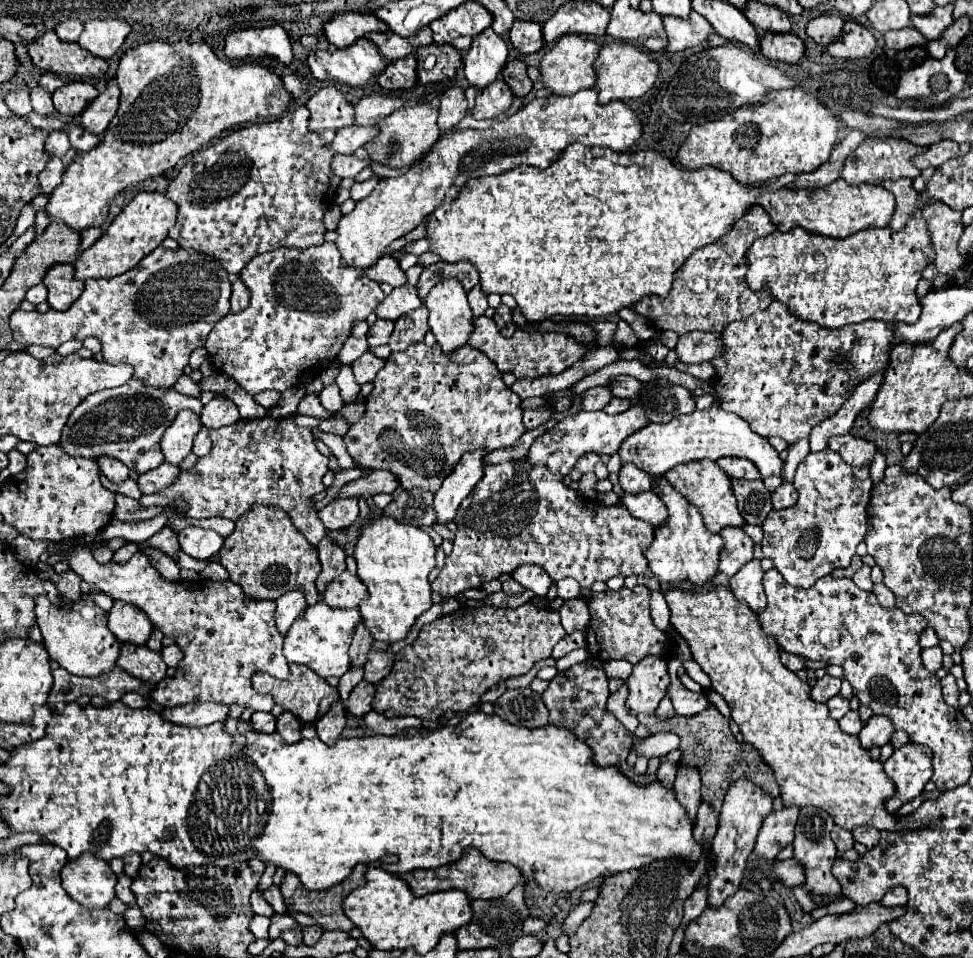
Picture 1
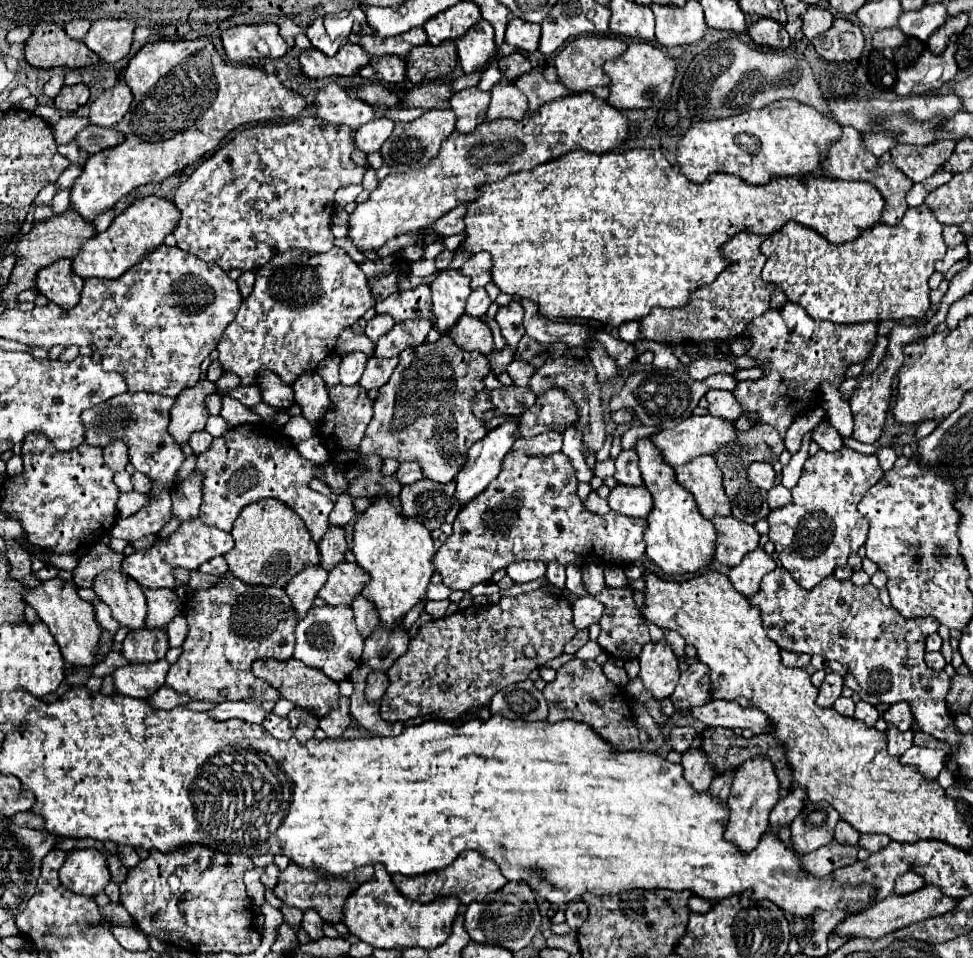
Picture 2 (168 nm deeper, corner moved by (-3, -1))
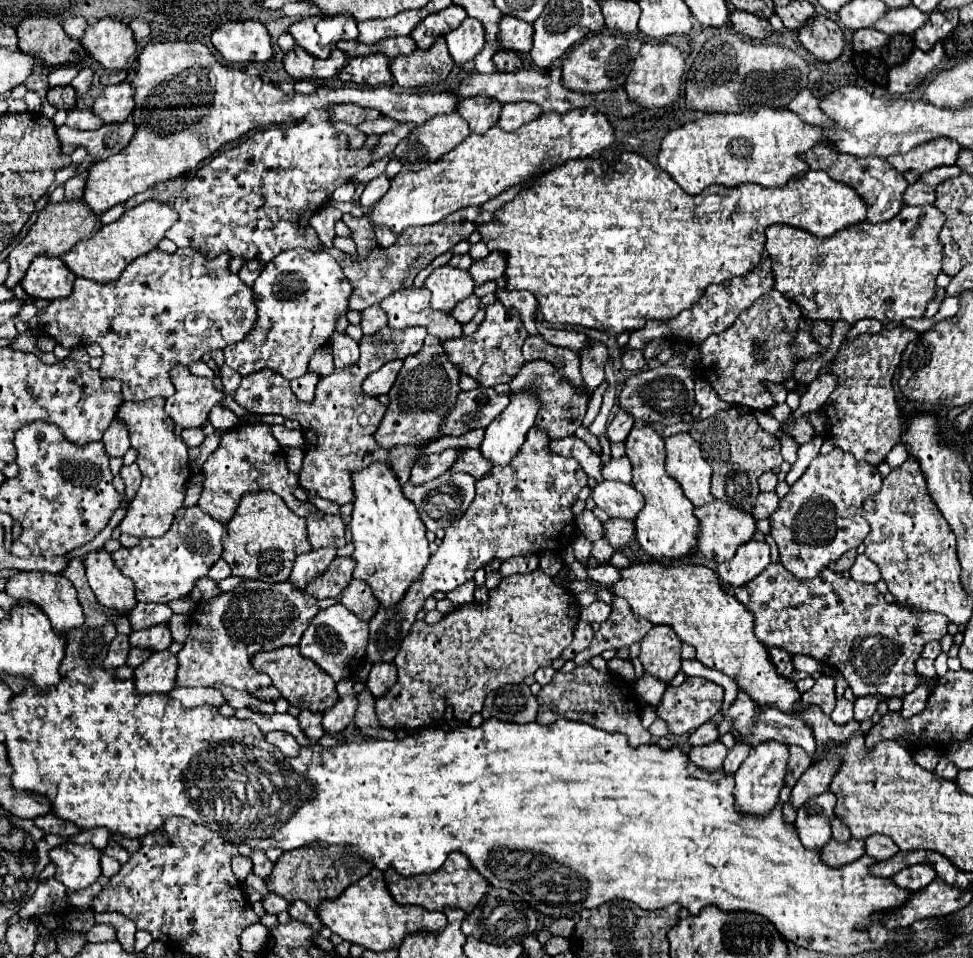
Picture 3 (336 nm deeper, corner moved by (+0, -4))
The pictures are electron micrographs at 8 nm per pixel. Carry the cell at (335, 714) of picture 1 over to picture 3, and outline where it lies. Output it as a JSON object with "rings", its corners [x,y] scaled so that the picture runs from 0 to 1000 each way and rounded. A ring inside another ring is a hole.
{"rings":[[[361,709],[348,711],[346,723],[348,723],[348,730],[346,730],[344,738],[332,744],[332,761],[338,767],[353,763],[363,753],[363,746],[367,740],[367,730],[363,723],[363,711]]]}

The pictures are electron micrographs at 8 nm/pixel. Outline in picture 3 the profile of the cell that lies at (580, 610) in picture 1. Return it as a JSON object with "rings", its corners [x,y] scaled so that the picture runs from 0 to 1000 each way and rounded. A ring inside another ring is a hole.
{"rings":[[[609,627],[607,632],[601,632],[597,634],[597,640],[595,640],[595,646],[601,648],[601,650],[620,650],[628,640],[628,634],[620,627]]]}

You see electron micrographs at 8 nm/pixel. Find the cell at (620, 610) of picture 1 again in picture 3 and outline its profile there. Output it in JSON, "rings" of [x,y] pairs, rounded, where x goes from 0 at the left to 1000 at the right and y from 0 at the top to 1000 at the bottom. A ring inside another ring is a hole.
{"rings":[[[630,623],[628,642],[622,650],[618,650],[616,659],[612,661],[607,673],[591,684],[591,692],[603,692],[607,686],[618,684],[624,677],[638,677],[649,675],[651,671],[659,671],[659,667],[669,659],[669,650],[665,646],[655,646],[646,634],[646,629],[638,623]]]}

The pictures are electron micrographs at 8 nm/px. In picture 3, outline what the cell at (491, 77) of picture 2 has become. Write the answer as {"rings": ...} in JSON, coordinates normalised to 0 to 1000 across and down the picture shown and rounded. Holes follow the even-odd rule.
{"rings":[[[501,45],[501,49],[494,53],[494,57],[490,57],[488,59],[488,72],[492,74],[492,76],[509,76],[511,72],[509,72],[509,68],[507,68],[507,64],[505,64],[505,59],[509,57],[509,53],[513,51],[513,47],[509,47],[509,51]]]}

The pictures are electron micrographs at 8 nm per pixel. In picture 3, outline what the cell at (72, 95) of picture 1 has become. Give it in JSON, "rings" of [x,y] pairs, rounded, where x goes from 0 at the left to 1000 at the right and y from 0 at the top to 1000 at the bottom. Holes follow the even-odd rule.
{"rings":[[[67,89],[67,91],[54,91],[50,93],[48,97],[48,105],[57,112],[57,114],[67,114],[67,116],[73,116],[79,108],[79,97],[75,95],[73,89]]]}

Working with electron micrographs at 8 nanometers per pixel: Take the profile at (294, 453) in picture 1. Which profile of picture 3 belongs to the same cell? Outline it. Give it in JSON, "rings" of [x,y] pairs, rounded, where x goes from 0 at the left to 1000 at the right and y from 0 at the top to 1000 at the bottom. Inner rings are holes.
{"rings":[[[250,442],[233,450],[225,467],[209,483],[209,496],[211,496],[211,502],[209,502],[209,515],[205,521],[205,529],[215,540],[223,542],[227,548],[233,548],[237,544],[252,515],[266,515],[266,513],[281,513],[307,540],[332,538],[332,533],[328,533],[322,525],[303,521],[301,513],[307,510],[307,496],[297,492],[293,473],[287,460],[279,454],[279,448],[274,444]]]}

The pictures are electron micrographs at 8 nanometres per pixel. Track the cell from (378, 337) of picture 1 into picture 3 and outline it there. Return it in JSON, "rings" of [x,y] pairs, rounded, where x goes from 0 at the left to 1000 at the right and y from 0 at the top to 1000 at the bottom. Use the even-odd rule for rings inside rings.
{"rings":[[[383,318],[383,320],[375,323],[371,329],[373,329],[371,331],[373,350],[385,350],[387,346],[392,346],[392,341],[398,339],[398,329],[390,318]]]}

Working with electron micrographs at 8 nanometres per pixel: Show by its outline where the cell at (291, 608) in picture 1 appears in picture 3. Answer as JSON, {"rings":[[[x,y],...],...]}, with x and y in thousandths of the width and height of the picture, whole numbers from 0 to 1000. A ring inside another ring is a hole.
{"rings":[[[334,571],[334,573],[322,573],[320,577],[316,579],[307,579],[303,584],[303,590],[301,590],[301,596],[299,596],[299,602],[297,606],[307,615],[307,617],[313,617],[313,613],[326,604],[336,592],[338,588],[344,584],[344,573],[342,571]]]}

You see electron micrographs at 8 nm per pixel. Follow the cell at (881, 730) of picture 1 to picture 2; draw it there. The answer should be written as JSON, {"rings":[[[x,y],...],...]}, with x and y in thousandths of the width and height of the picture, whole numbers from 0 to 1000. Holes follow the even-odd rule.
{"rings":[[[921,733],[921,735],[917,735],[909,743],[909,752],[921,756],[927,764],[935,762],[935,758],[939,756],[939,747],[937,747],[937,741],[935,741],[935,735],[933,733]]]}

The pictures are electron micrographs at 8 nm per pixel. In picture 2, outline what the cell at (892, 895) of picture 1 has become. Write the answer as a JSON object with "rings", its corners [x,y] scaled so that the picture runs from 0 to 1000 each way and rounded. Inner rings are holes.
{"rings":[[[931,910],[931,912],[925,912],[921,916],[921,925],[919,925],[919,931],[921,933],[935,933],[935,931],[941,931],[950,925],[950,916],[943,914],[941,910]]]}

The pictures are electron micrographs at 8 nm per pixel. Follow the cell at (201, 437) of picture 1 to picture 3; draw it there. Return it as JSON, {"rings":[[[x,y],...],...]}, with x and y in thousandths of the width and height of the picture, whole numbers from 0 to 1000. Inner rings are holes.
{"rings":[[[190,448],[188,450],[188,460],[192,467],[205,467],[211,458],[211,452],[209,448]]]}

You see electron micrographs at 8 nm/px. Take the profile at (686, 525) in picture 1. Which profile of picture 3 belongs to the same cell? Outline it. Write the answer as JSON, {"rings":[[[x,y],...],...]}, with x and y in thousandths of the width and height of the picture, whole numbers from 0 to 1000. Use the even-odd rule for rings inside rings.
{"rings":[[[655,444],[649,448],[644,460],[644,479],[651,485],[651,508],[661,515],[663,529],[653,542],[655,565],[671,584],[698,584],[716,573],[718,548],[712,535],[712,525],[700,513],[700,506],[683,492],[683,465],[679,454],[669,444]]]}

